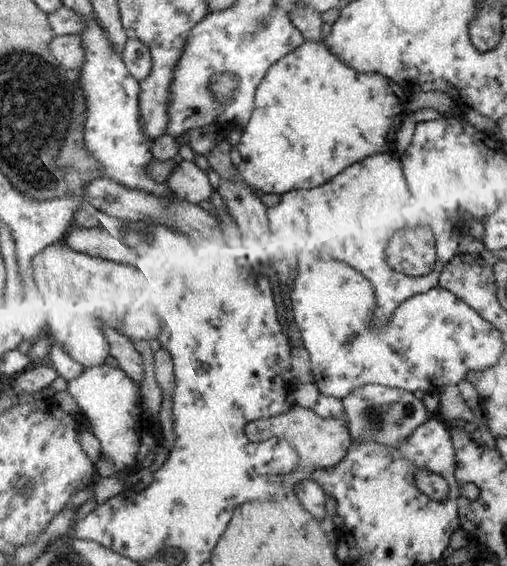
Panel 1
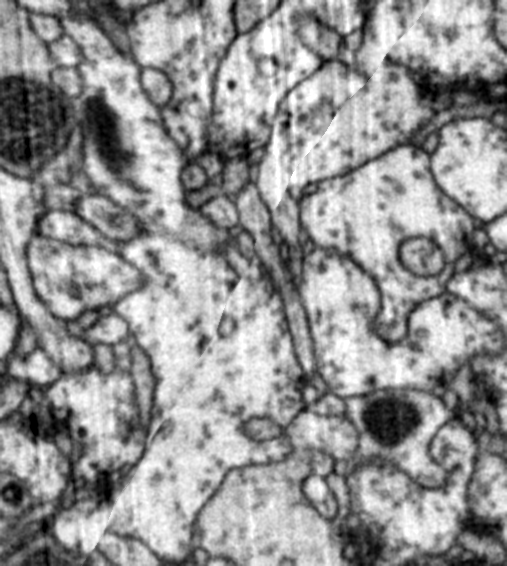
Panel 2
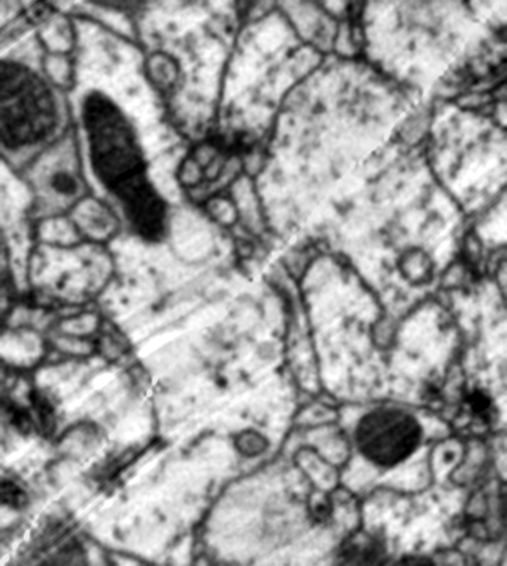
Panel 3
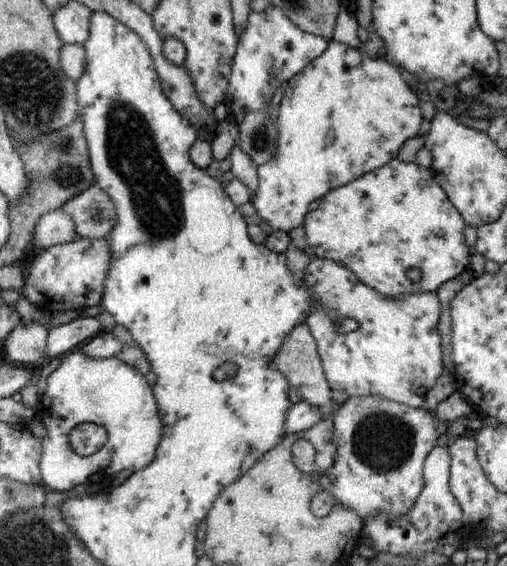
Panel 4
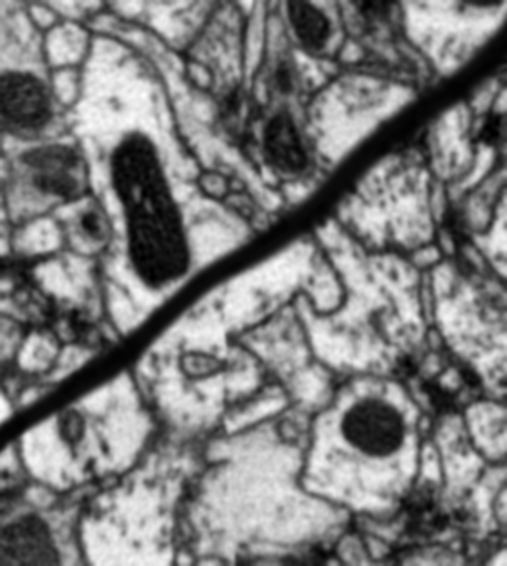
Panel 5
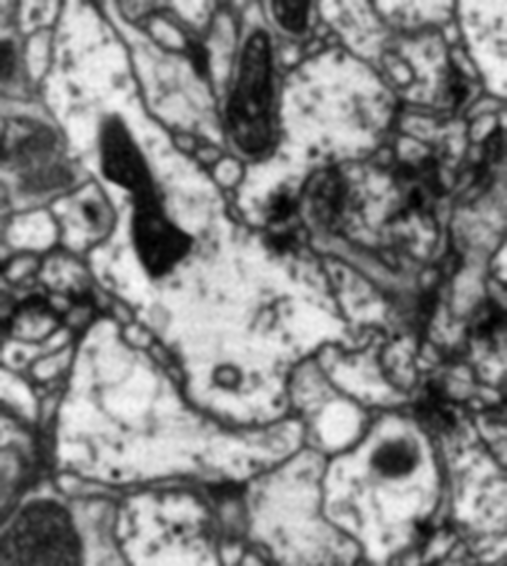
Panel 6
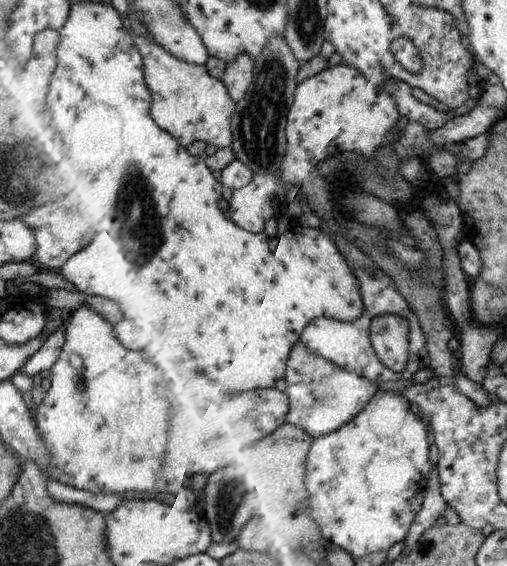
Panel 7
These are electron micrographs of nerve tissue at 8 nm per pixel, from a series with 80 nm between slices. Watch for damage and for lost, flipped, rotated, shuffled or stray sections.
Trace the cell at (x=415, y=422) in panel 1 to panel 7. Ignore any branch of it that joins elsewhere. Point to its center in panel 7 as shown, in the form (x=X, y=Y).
(x=368, y=478)

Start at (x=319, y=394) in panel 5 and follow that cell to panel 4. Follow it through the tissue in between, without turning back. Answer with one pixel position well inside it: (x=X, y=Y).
(x=299, y=358)

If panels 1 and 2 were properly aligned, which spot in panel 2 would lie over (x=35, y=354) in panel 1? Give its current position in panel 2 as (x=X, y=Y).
(x=17, y=365)

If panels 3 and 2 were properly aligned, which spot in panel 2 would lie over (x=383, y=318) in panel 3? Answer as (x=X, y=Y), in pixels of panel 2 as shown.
(x=388, y=308)

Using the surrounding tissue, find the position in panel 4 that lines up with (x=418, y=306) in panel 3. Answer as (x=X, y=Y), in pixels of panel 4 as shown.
(x=416, y=307)

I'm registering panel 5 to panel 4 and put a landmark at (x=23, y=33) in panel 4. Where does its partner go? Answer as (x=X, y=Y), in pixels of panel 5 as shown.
(x=19, y=58)

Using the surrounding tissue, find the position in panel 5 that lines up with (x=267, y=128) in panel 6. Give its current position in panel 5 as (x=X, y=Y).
(x=306, y=151)

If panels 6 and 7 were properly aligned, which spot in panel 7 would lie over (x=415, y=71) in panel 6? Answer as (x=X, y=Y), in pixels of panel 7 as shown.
(x=429, y=63)

